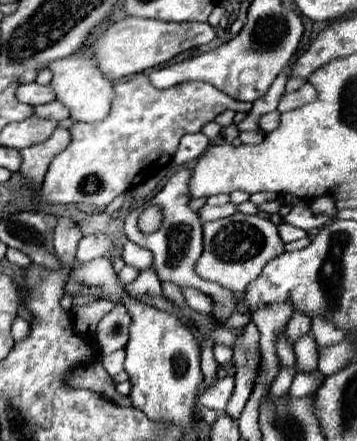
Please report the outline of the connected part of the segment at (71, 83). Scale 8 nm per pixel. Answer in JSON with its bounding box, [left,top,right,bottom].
[49,48,113,122]

